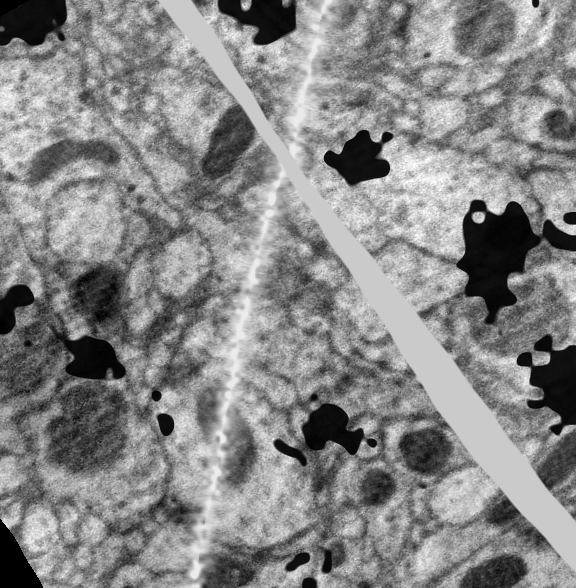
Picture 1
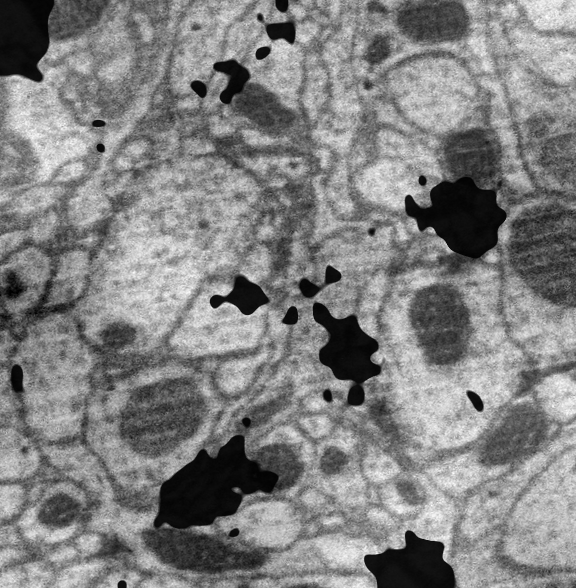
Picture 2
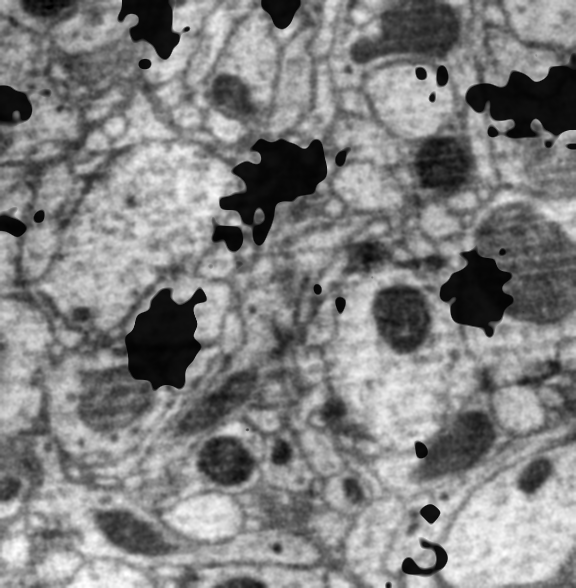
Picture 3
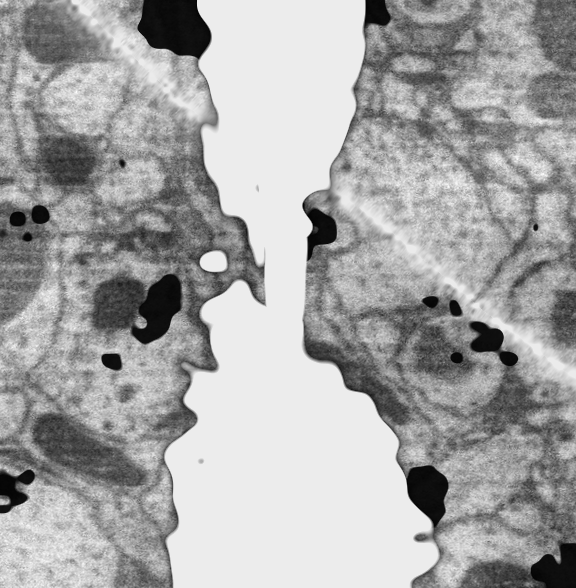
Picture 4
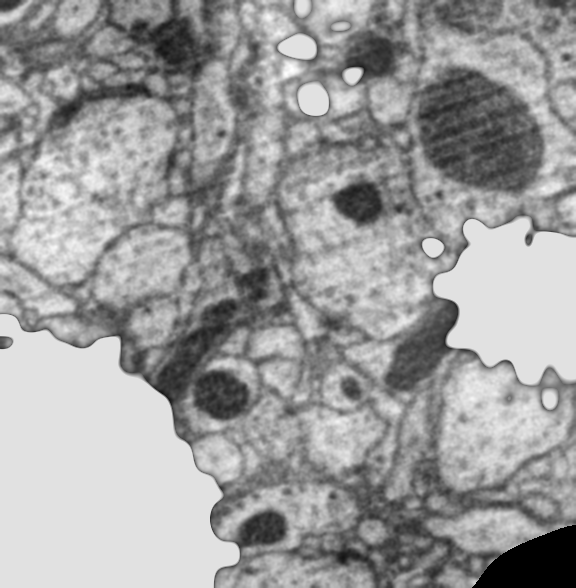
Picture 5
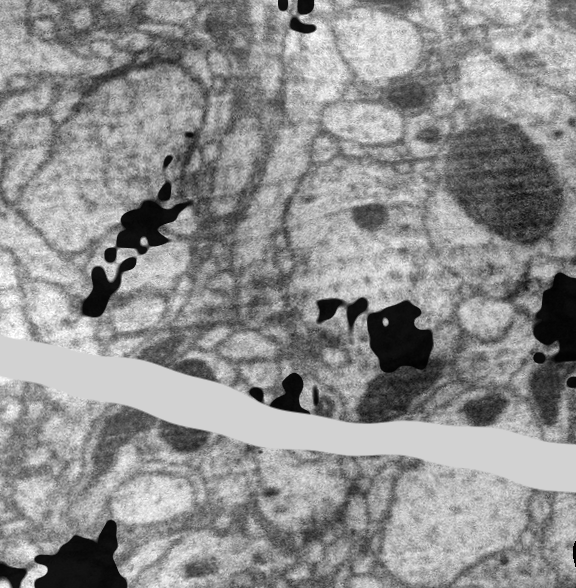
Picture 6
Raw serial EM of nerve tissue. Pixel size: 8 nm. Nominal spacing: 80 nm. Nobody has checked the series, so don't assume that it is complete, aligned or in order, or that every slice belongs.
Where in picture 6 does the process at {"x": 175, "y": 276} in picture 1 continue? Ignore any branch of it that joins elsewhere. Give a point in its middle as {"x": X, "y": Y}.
{"x": 372, "y": 124}

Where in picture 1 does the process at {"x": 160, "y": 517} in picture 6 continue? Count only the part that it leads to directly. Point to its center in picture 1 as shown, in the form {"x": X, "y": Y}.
{"x": 461, "y": 495}

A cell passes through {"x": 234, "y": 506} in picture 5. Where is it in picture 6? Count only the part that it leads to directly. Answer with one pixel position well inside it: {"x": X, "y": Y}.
{"x": 203, "y": 560}

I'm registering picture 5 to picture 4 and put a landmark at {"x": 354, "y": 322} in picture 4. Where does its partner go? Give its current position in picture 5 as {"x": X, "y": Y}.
{"x": 182, "y": 294}

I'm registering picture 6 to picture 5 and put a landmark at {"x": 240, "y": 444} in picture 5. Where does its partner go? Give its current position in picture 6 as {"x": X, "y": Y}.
{"x": 198, "y": 479}

